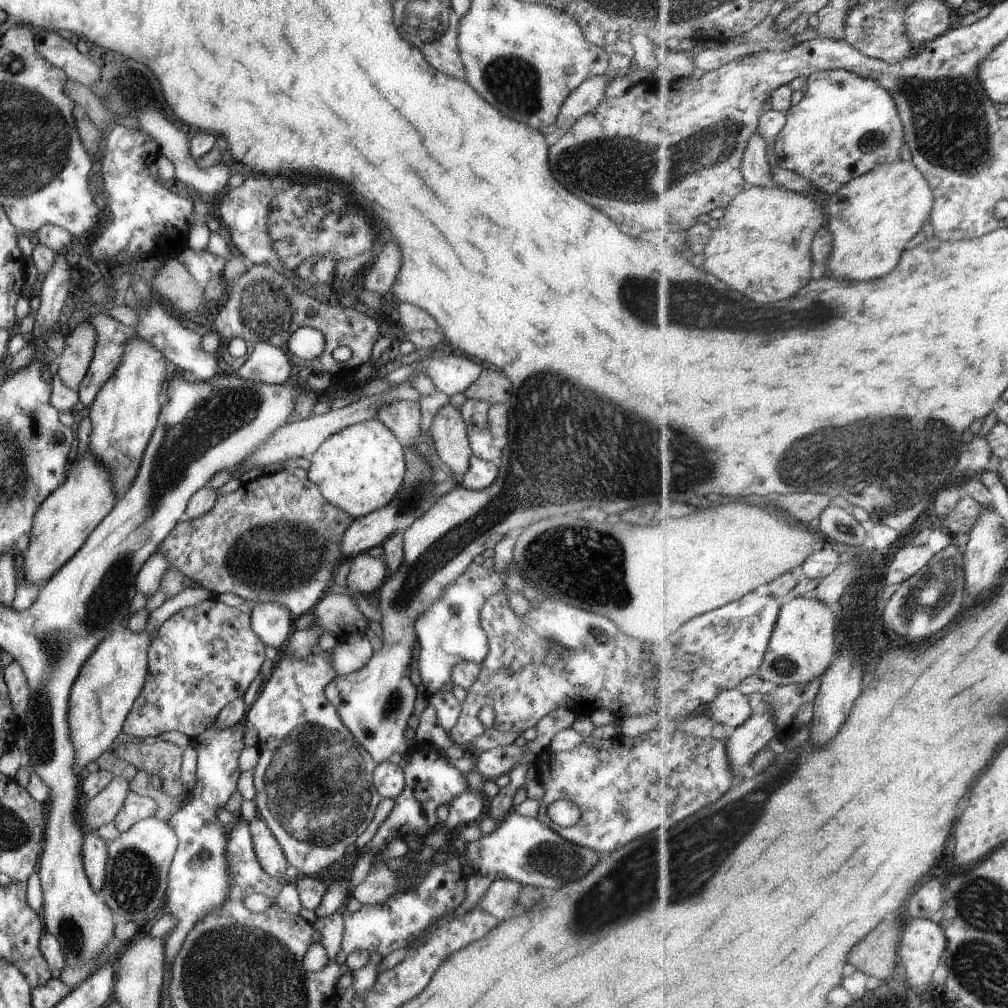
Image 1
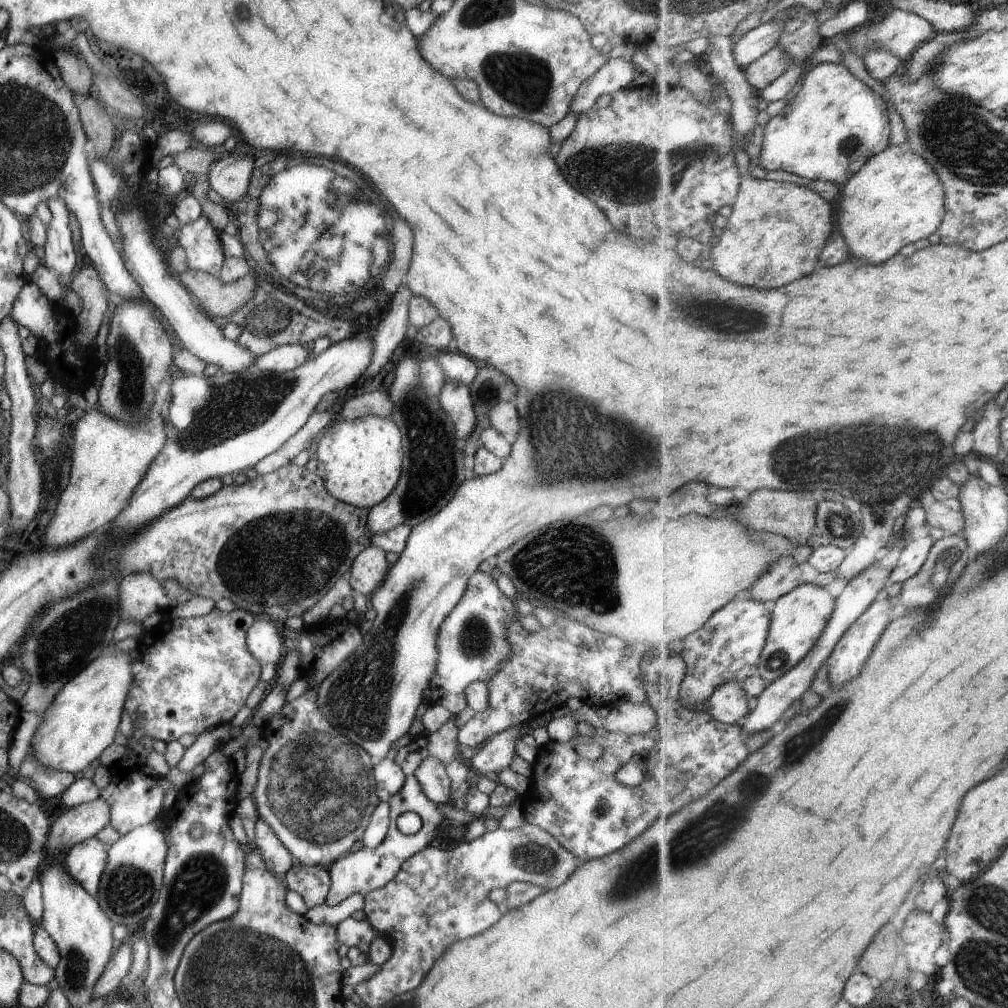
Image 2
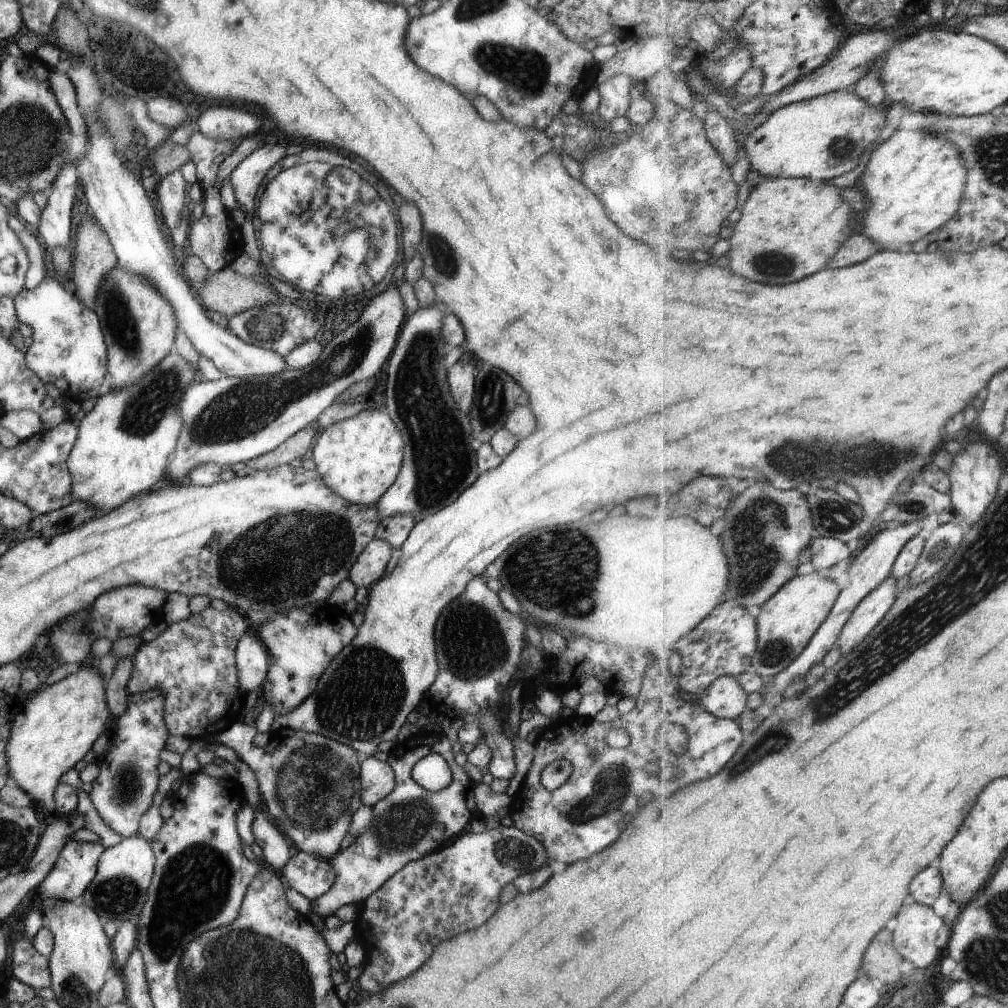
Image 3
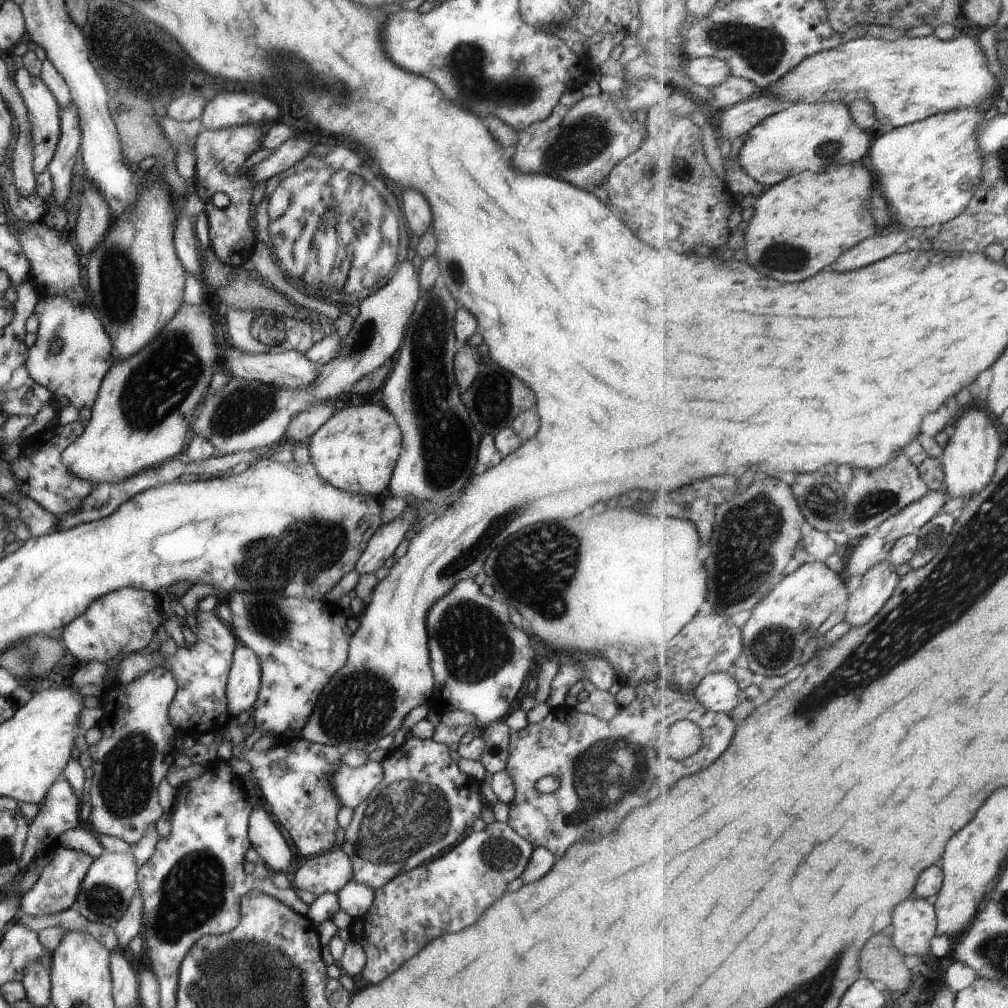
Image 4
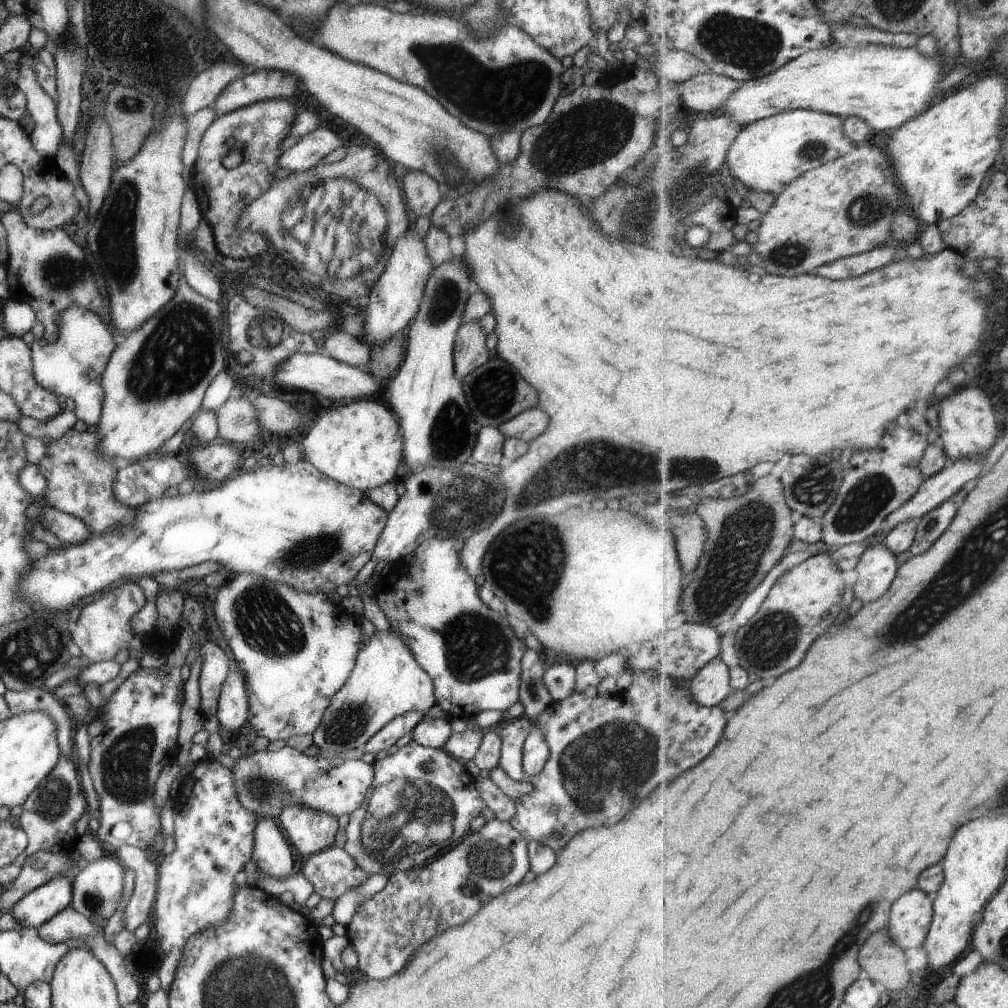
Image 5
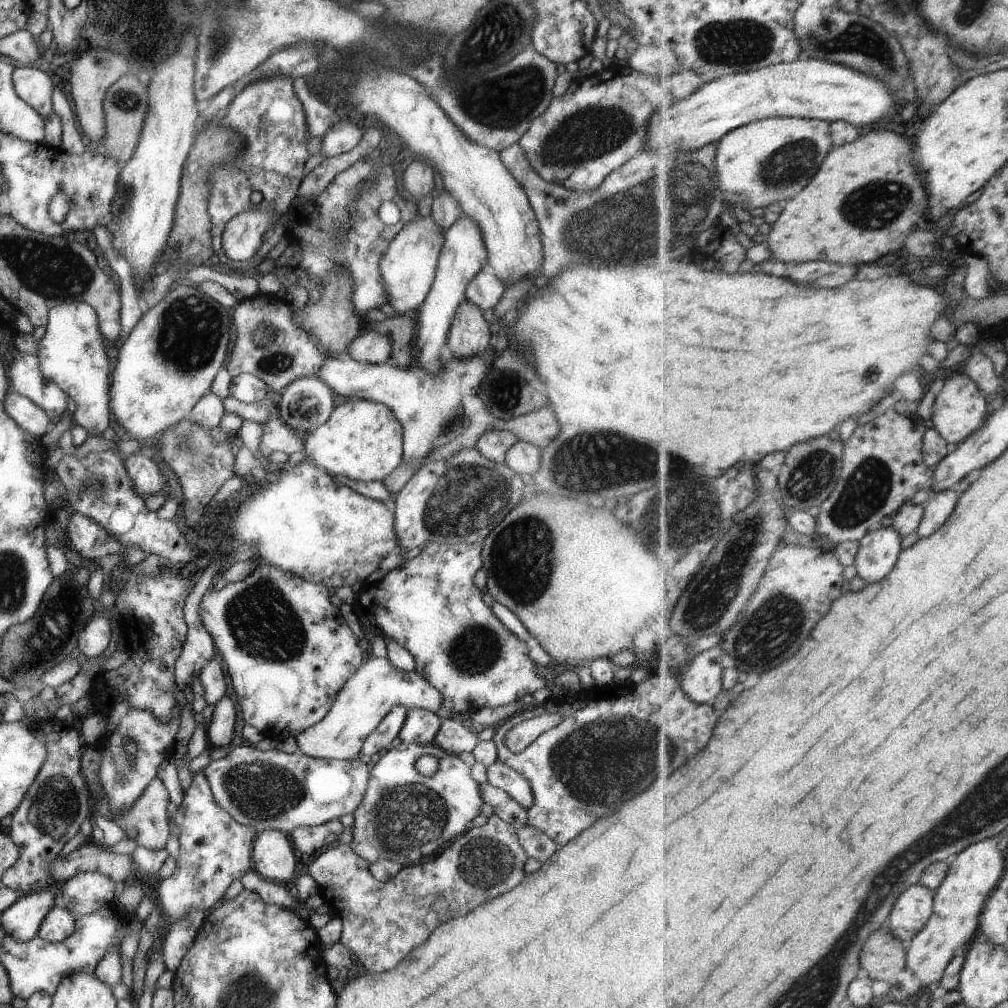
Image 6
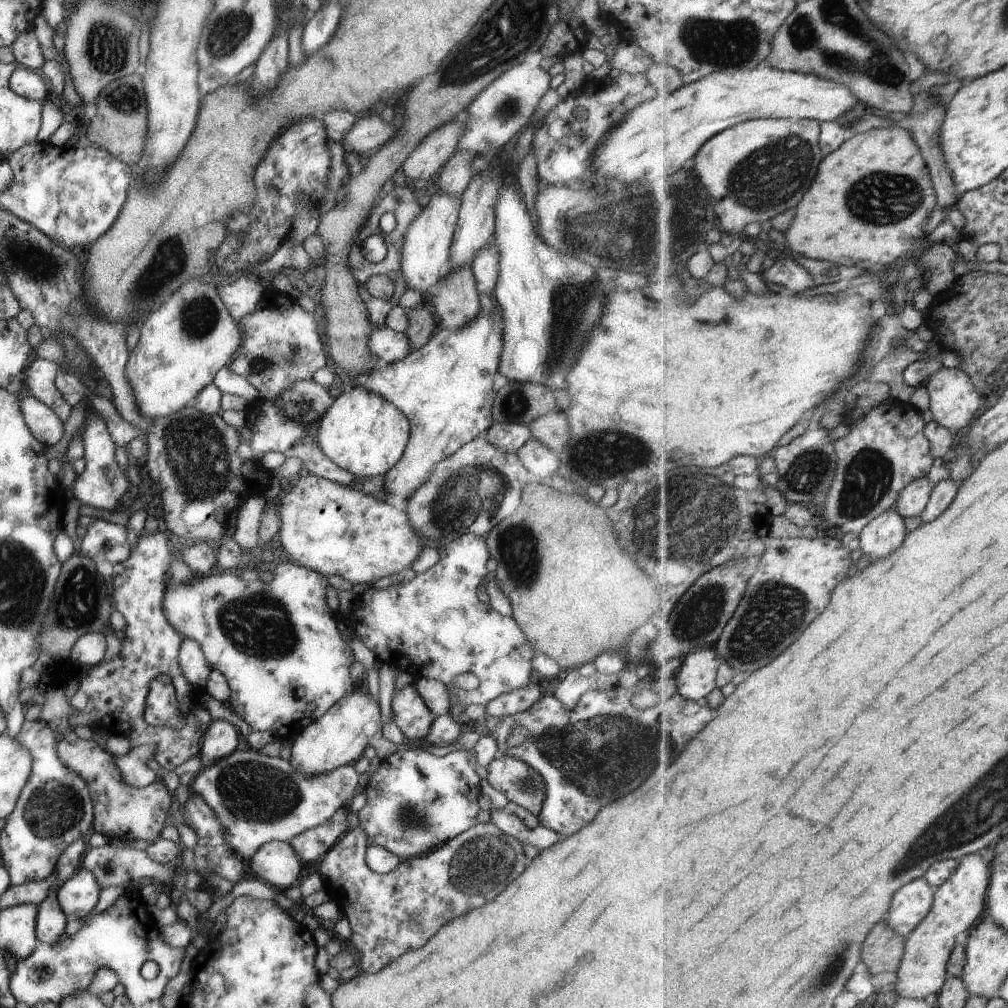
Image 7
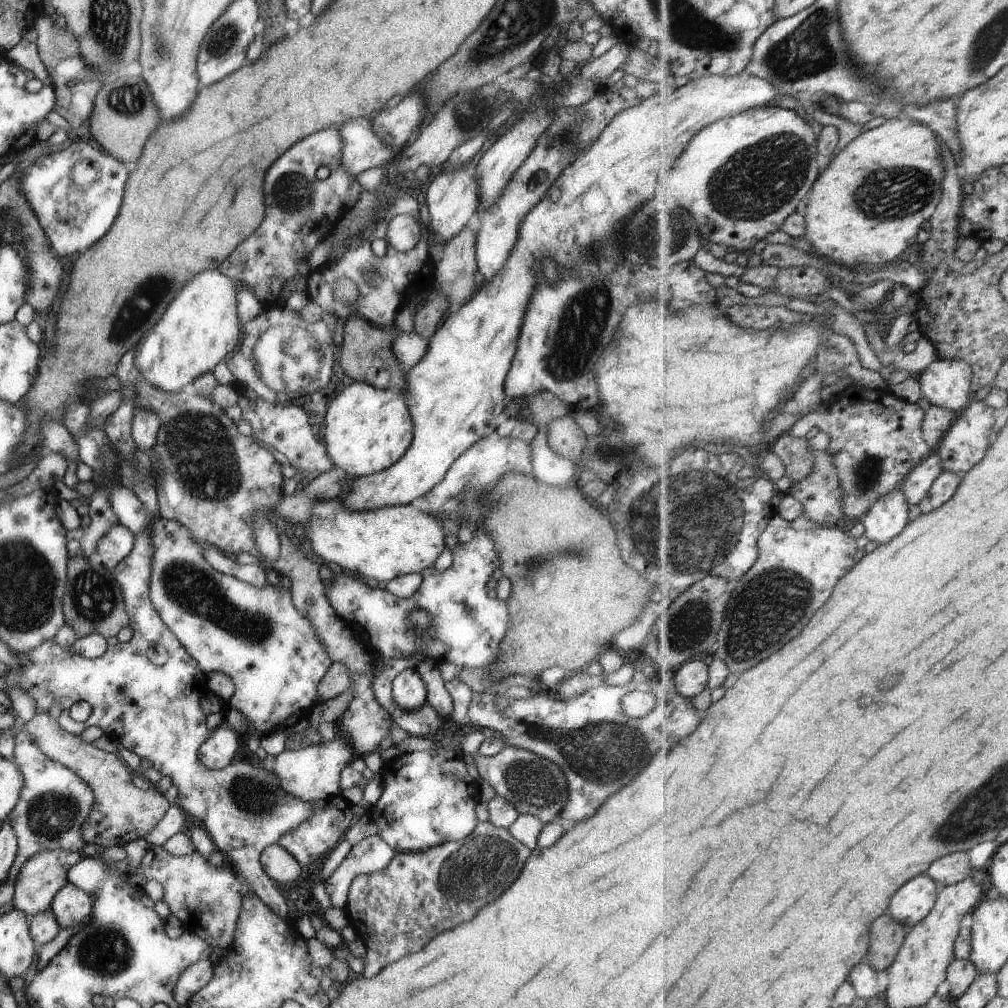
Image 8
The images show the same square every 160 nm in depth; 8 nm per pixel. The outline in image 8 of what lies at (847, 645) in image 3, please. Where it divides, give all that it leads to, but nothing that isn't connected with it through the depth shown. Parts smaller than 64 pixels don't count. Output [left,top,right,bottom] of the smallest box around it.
[859,487,909,544]

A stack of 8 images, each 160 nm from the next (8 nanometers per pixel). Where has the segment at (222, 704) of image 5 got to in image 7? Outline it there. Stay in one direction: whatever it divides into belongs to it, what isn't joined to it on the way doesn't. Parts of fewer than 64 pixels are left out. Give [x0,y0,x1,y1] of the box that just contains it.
[196,720,237,767]

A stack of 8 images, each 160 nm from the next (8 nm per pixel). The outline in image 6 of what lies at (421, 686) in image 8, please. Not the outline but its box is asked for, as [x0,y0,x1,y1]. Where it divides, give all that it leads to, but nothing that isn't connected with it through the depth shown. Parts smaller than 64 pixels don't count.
[397,709,441,745]

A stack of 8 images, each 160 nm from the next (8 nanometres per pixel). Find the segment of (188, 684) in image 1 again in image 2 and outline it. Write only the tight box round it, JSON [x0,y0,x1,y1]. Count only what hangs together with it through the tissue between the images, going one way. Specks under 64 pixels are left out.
[123,607,261,743]

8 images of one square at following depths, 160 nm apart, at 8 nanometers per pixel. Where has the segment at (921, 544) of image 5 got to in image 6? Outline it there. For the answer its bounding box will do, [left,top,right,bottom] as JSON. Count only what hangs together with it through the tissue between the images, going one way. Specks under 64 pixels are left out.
[903,489,959,548]

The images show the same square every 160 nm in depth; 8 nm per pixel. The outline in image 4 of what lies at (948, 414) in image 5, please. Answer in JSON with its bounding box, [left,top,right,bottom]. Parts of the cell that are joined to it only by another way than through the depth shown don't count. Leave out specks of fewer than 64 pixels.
[941,408,1001,498]

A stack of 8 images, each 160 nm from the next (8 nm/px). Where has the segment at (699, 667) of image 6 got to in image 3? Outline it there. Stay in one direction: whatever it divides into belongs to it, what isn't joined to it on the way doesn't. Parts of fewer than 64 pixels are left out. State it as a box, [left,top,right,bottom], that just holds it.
[696,677,748,719]

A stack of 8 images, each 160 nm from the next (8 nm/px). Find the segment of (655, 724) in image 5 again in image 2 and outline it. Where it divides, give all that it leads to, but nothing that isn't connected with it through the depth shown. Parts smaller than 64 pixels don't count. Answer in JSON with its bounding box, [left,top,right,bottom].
[518,647,749,862]

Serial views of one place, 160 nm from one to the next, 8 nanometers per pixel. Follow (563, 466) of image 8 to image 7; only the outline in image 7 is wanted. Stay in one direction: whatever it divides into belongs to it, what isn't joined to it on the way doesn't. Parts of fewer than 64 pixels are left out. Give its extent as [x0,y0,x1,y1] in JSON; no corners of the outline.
[517,438,559,481]

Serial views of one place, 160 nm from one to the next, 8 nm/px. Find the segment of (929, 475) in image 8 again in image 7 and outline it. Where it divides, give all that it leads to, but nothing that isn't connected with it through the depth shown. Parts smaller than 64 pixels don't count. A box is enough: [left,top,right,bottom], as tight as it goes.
[896,478,933,518]

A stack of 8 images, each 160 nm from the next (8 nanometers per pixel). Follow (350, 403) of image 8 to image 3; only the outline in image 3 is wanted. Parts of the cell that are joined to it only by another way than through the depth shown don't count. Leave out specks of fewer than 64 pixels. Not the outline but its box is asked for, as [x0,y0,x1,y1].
[311,407,404,505]

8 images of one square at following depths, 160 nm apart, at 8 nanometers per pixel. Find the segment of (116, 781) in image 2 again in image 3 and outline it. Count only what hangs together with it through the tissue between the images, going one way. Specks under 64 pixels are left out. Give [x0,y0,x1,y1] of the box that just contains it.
[88,689,169,838]

